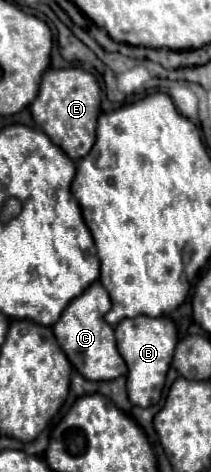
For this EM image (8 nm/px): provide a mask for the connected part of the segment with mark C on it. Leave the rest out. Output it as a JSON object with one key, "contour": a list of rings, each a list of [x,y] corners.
{"contour":[[[95,281],[67,305],[59,321],[53,325],[53,335],[61,345],[61,349],[65,351],[65,355],[69,357],[69,361],[83,377],[91,381],[109,381],[125,373],[125,361],[121,361],[121,355],[117,353],[113,327],[103,319],[103,315],[109,309],[111,301],[107,291],[99,281]]]}

